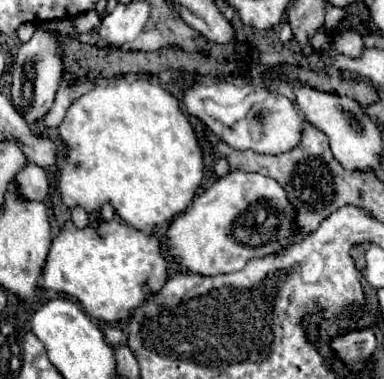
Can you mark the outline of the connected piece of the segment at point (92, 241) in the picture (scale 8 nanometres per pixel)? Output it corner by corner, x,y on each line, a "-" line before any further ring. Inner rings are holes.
116,217
112,221
104,219
90,221
86,227
76,227
72,221
66,221
60,233
52,241
48,261
44,265
42,287
46,291
56,291
74,297
82,305
82,309
94,319
116,323
128,319
132,311
144,305
152,295
156,295
156,291
160,291
160,287
164,287
168,279
170,279
170,265
166,257
160,253
160,239

